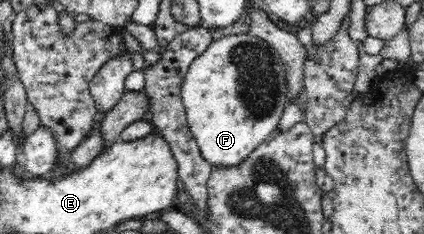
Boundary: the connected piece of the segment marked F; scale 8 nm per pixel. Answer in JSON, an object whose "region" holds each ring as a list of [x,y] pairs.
{"region":[[[252,34],[214,40],[198,56],[181,85],[189,130],[202,158],[216,168],[234,168],[269,139],[290,103],[281,60],[271,46]]]}

